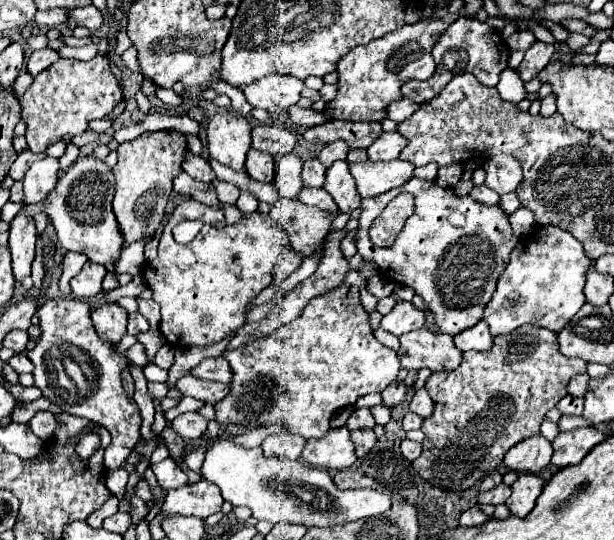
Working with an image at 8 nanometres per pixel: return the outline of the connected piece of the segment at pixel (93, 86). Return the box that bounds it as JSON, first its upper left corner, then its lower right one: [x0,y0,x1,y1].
[22,55,122,153]

